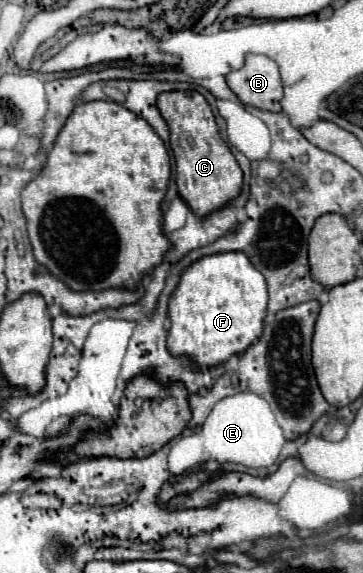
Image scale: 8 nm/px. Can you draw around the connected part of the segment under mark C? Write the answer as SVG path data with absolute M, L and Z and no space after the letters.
M195 90L165 92L157 100L157 108L171 130L171 150L175 156L179 196L199 218L205 218L211 212L227 206L241 192L243 172L229 146L223 142L207 100Z

